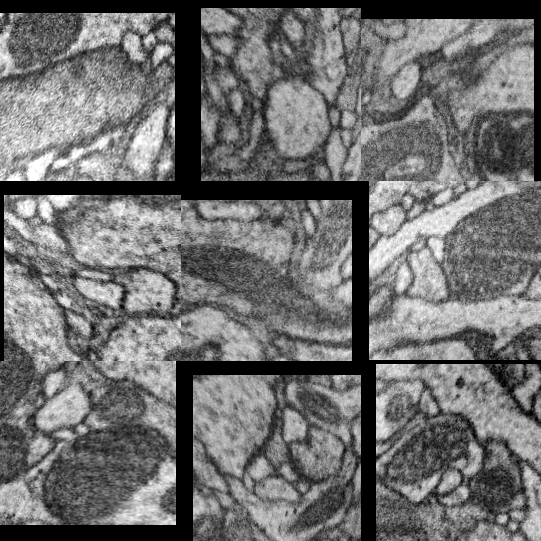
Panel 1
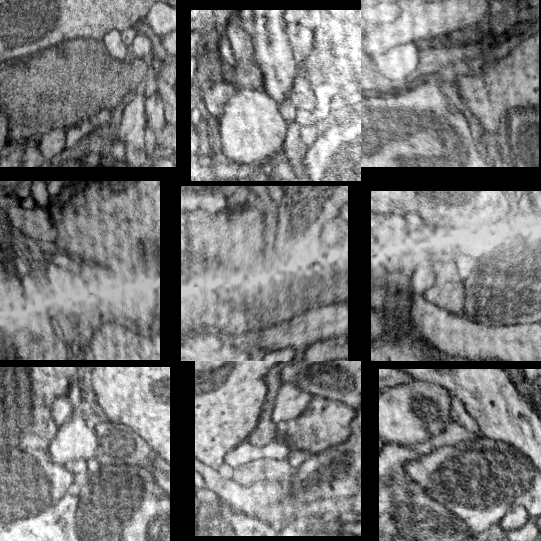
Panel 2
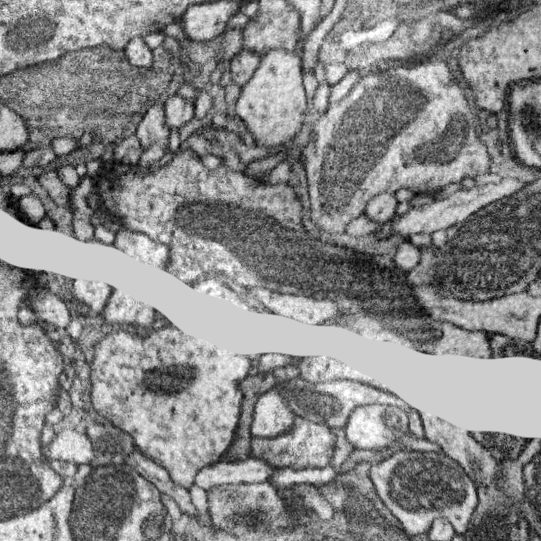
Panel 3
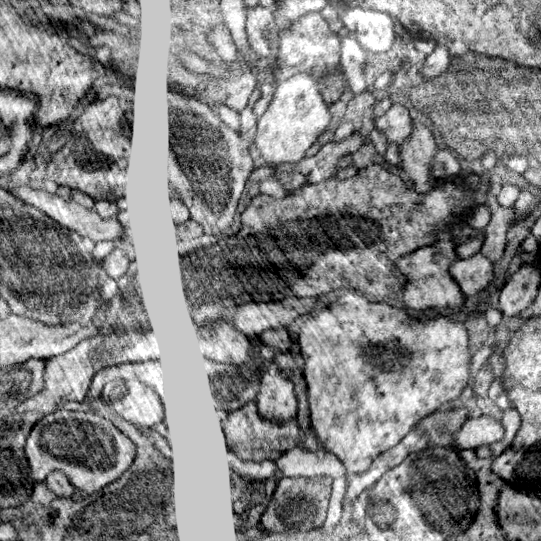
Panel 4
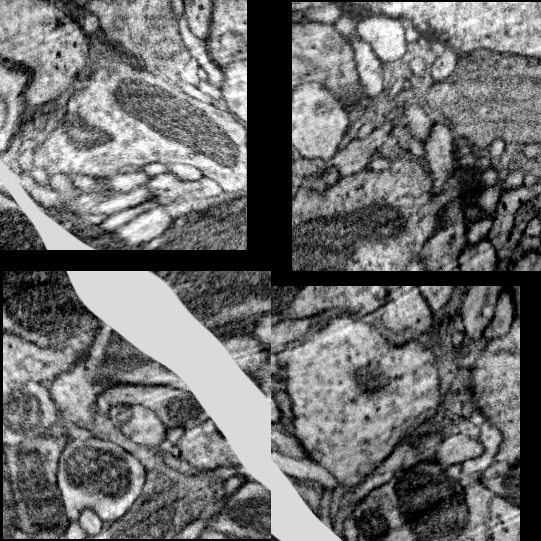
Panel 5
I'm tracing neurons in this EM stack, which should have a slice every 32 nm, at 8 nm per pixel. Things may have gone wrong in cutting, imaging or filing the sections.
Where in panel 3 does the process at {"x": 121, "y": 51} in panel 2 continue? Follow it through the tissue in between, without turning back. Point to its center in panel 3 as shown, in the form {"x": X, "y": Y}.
{"x": 140, "y": 55}

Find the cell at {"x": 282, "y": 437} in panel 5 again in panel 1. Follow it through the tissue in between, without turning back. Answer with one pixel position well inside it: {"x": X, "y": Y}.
{"x": 322, "y": 453}

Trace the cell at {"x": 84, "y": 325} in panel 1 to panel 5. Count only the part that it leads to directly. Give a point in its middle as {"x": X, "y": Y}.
{"x": 477, "y": 310}

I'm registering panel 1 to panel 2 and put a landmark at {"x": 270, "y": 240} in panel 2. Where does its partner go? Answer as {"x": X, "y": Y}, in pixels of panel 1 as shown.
{"x": 299, "y": 258}

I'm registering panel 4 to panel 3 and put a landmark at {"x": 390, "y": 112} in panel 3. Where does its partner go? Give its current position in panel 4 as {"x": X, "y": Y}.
{"x": 177, "y": 131}

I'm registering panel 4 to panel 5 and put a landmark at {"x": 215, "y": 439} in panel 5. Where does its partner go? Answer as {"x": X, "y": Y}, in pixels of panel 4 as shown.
{"x": 256, "y": 424}

